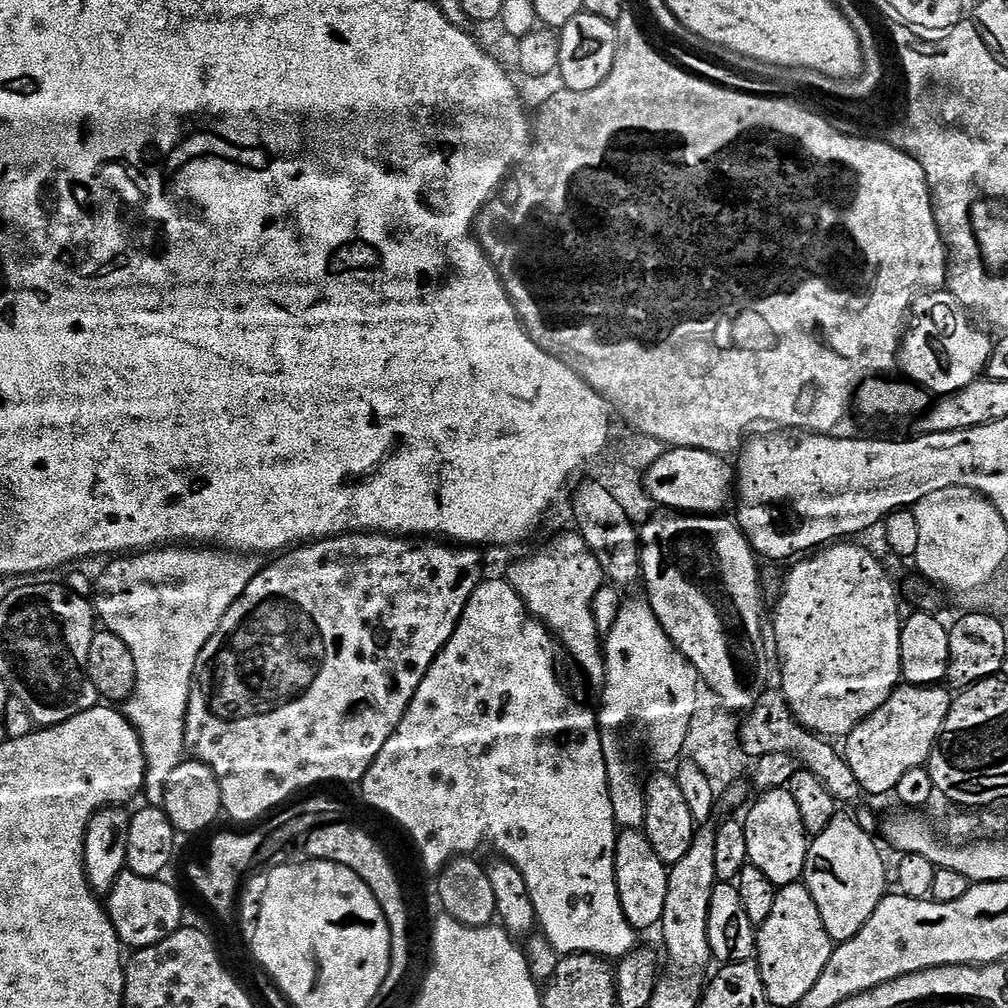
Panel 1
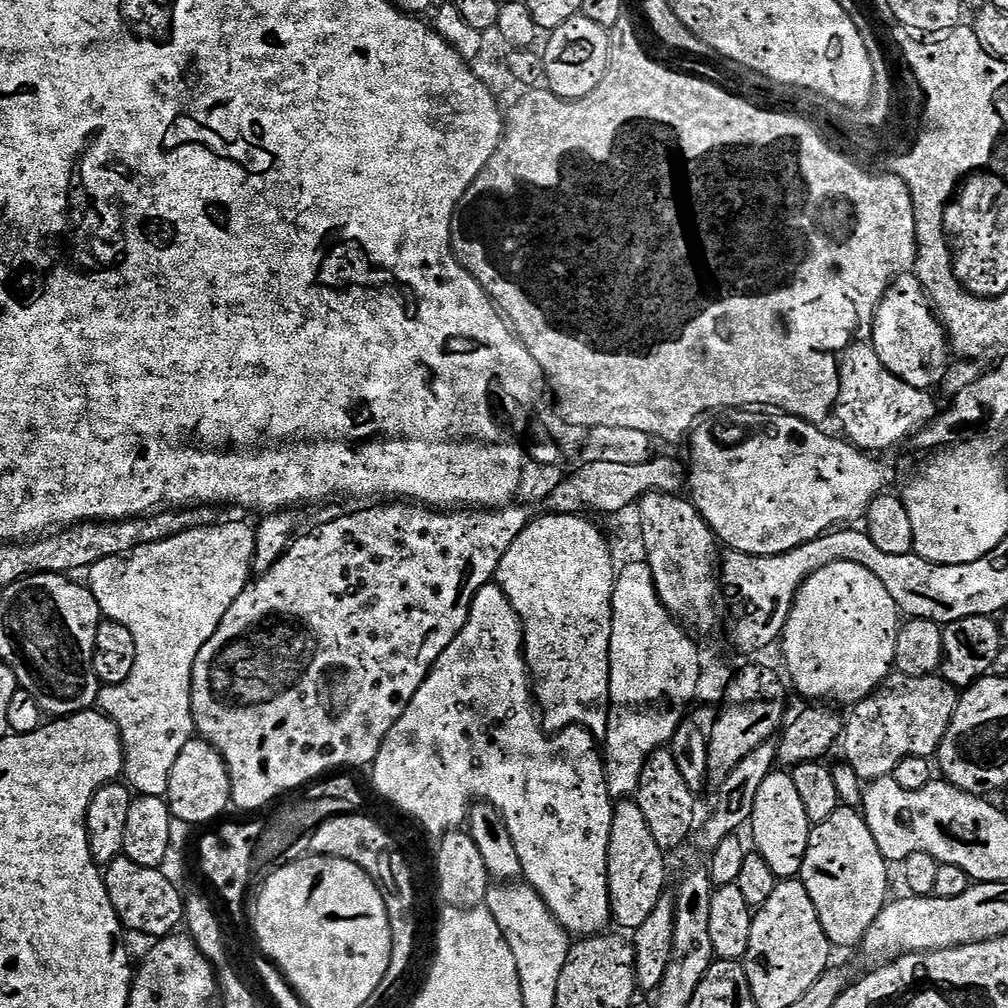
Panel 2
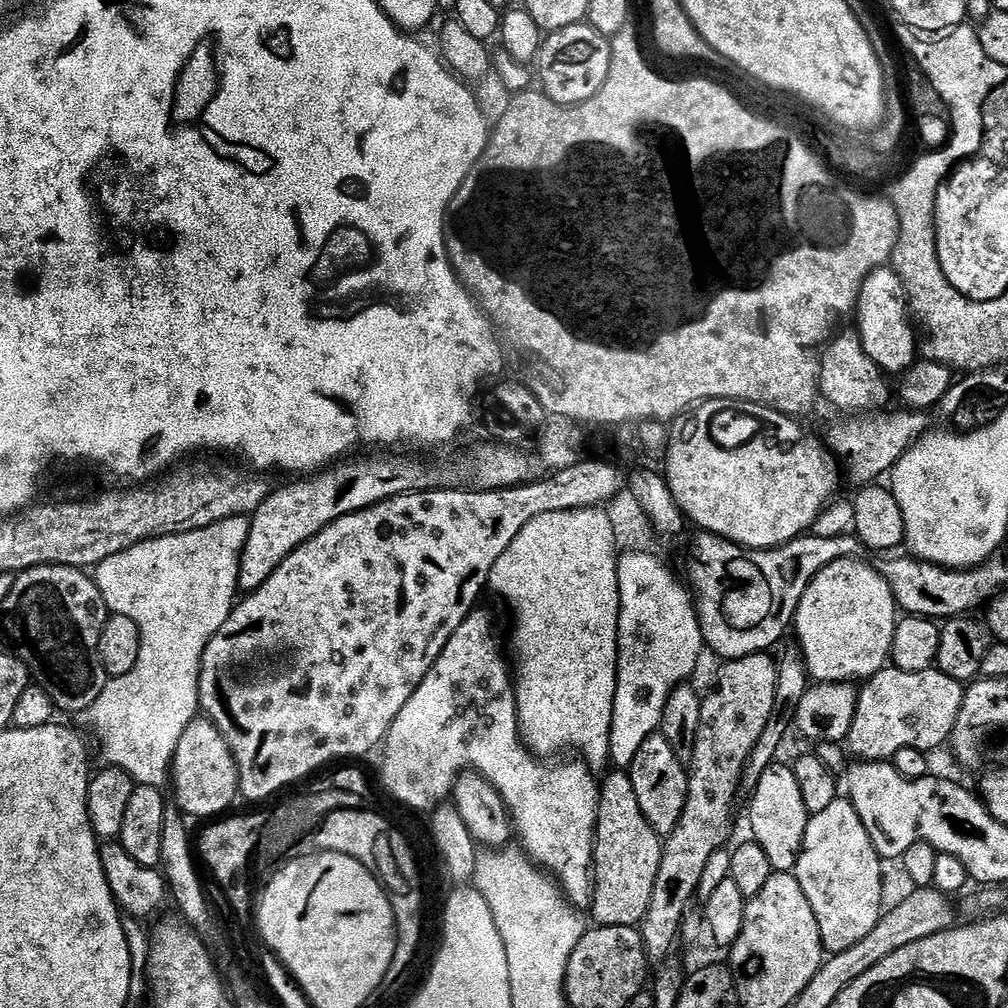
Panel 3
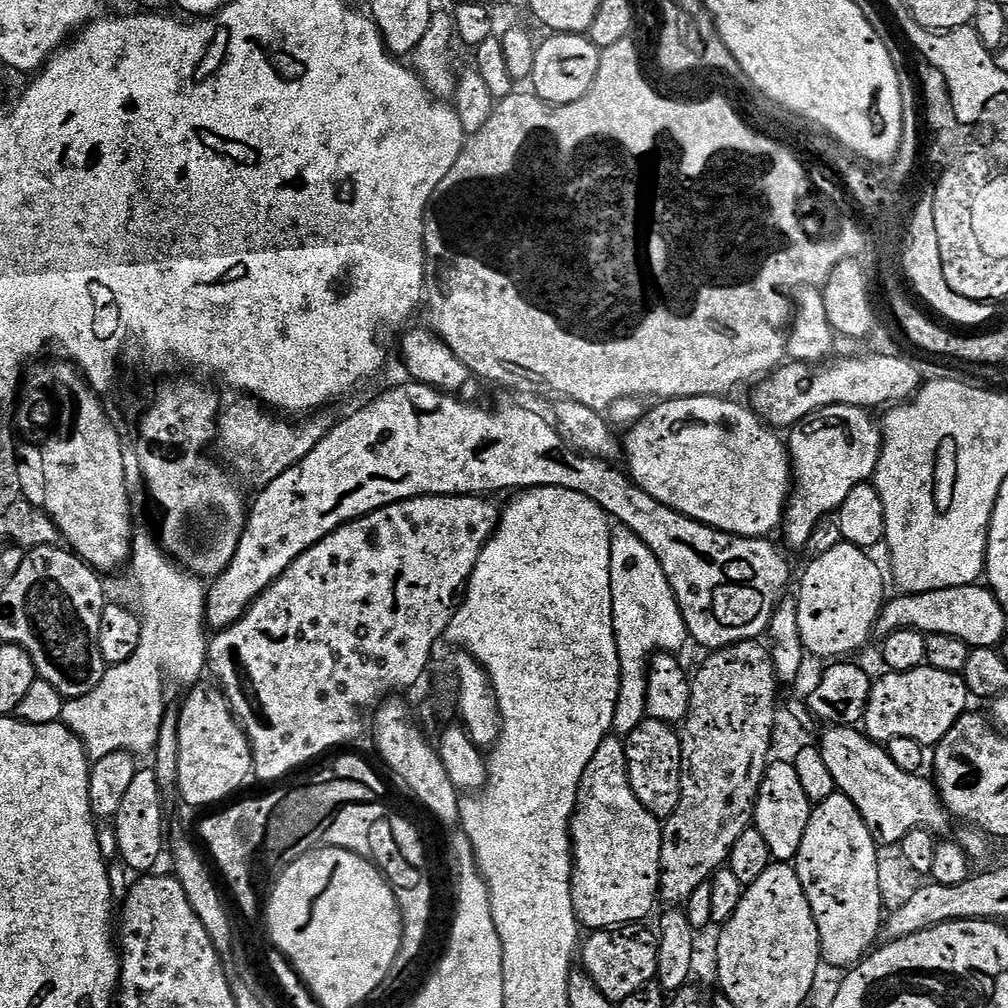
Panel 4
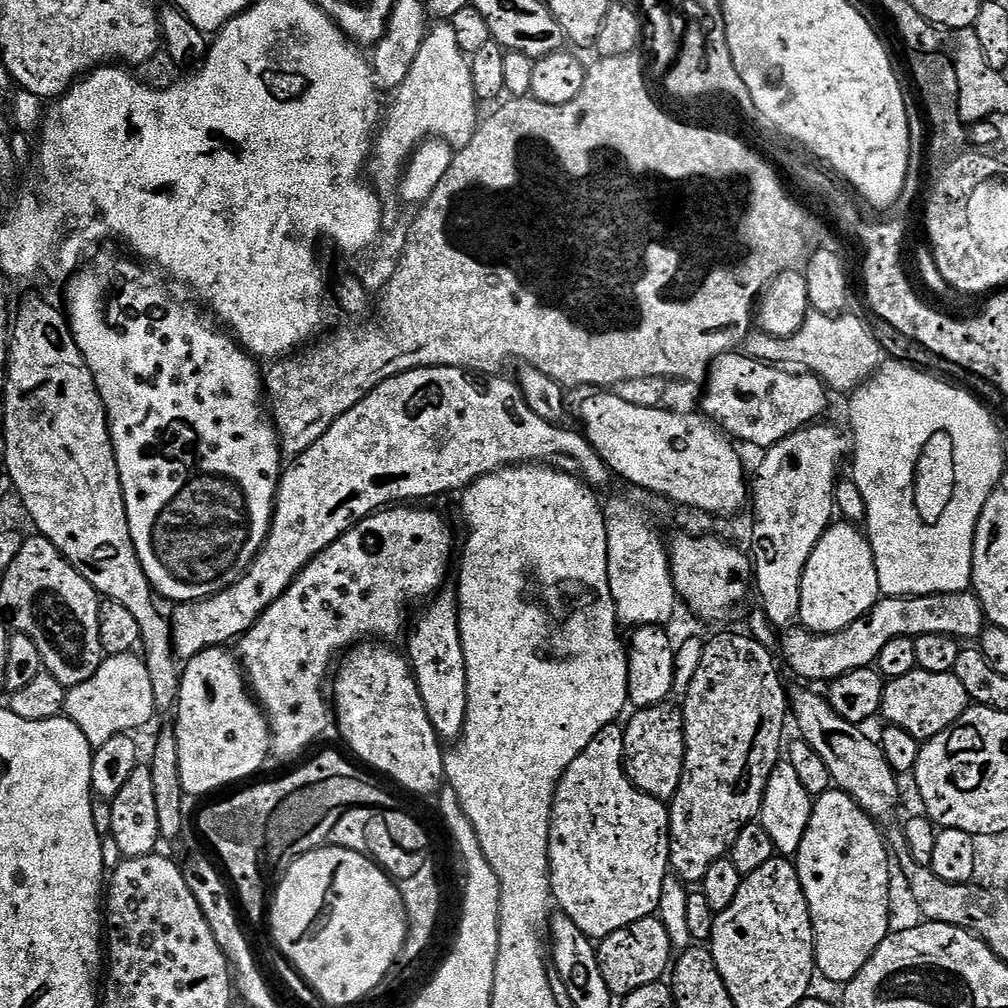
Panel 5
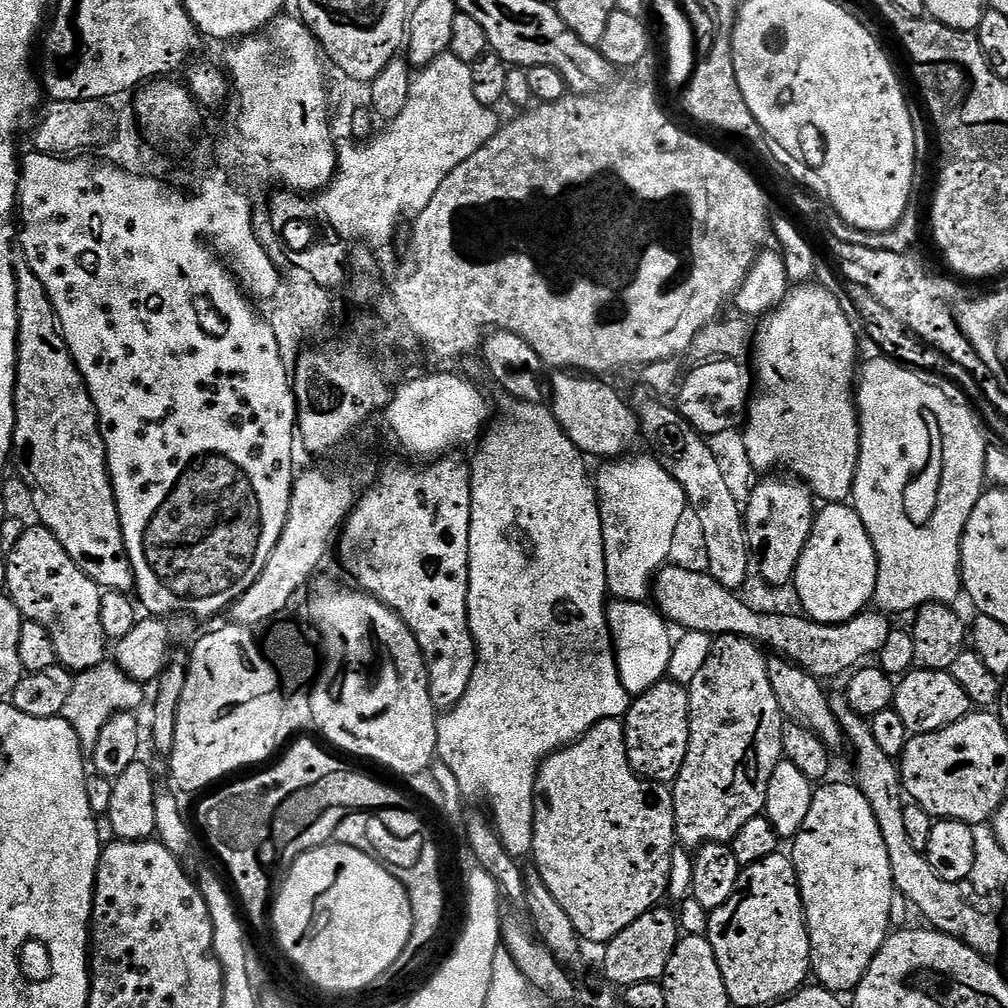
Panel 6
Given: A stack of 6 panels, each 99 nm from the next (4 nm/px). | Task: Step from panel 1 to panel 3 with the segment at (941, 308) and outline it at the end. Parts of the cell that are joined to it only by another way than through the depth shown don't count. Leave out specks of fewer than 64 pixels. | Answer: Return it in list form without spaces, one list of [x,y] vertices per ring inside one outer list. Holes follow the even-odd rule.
[[[888,266],[875,268],[865,277],[858,291],[858,310],[860,306],[858,339],[866,355],[885,373],[905,373],[918,360],[918,344],[916,348],[916,336],[908,325],[909,313],[906,311],[904,299],[904,286]]]

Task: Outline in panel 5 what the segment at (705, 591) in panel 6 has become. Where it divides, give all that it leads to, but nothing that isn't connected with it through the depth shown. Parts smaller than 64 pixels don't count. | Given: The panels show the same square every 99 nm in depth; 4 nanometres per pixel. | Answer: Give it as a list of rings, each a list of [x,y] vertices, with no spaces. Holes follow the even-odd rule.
[[[969,590],[958,594],[930,594],[929,596],[886,596],[877,600],[876,604],[862,618],[850,622],[837,632],[812,632],[803,626],[793,626],[783,633],[780,640],[780,648],[784,651],[784,656],[788,659],[788,664],[792,667],[792,672],[796,676],[801,676],[801,681],[825,680],[831,682],[838,677],[850,674],[854,670],[871,668],[875,665],[878,654],[894,638],[915,638],[926,634],[942,634],[943,636],[955,636],[961,642],[972,642],[979,637],[986,627],[986,617],[984,608],[980,604],[980,599],[975,592]]]

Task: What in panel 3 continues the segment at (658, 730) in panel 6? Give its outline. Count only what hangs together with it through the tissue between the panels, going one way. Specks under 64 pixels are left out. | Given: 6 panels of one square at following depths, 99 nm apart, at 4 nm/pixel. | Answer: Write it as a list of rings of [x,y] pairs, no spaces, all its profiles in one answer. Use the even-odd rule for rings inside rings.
[[[659,734],[648,736],[630,767],[634,795],[638,798],[638,806],[642,806],[642,814],[646,822],[660,835],[666,838],[678,826],[678,818],[682,818],[682,810],[686,806],[688,797],[688,768],[685,761],[674,754],[674,746],[666,742],[666,738]]]

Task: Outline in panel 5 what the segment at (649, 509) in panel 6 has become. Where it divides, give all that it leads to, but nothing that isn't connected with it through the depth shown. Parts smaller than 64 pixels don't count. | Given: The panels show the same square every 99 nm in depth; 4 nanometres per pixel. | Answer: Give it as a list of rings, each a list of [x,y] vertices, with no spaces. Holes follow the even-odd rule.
[[[612,500],[604,508],[608,543],[608,581],[615,600],[617,621],[629,628],[664,626],[678,608],[676,587],[668,562],[666,540],[656,533],[648,516],[628,500]]]

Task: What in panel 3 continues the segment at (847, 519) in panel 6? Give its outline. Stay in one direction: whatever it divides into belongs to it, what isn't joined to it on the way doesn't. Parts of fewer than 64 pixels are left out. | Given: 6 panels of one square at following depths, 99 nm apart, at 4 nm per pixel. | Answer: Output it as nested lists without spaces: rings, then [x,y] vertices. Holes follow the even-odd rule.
[[[860,558],[839,560],[826,566],[810,582],[806,594],[802,594],[794,621],[795,639],[804,654],[809,677],[816,682],[838,683],[860,682],[873,676],[889,663],[897,619],[894,594],[877,569],[875,572],[870,565],[863,564]]]

